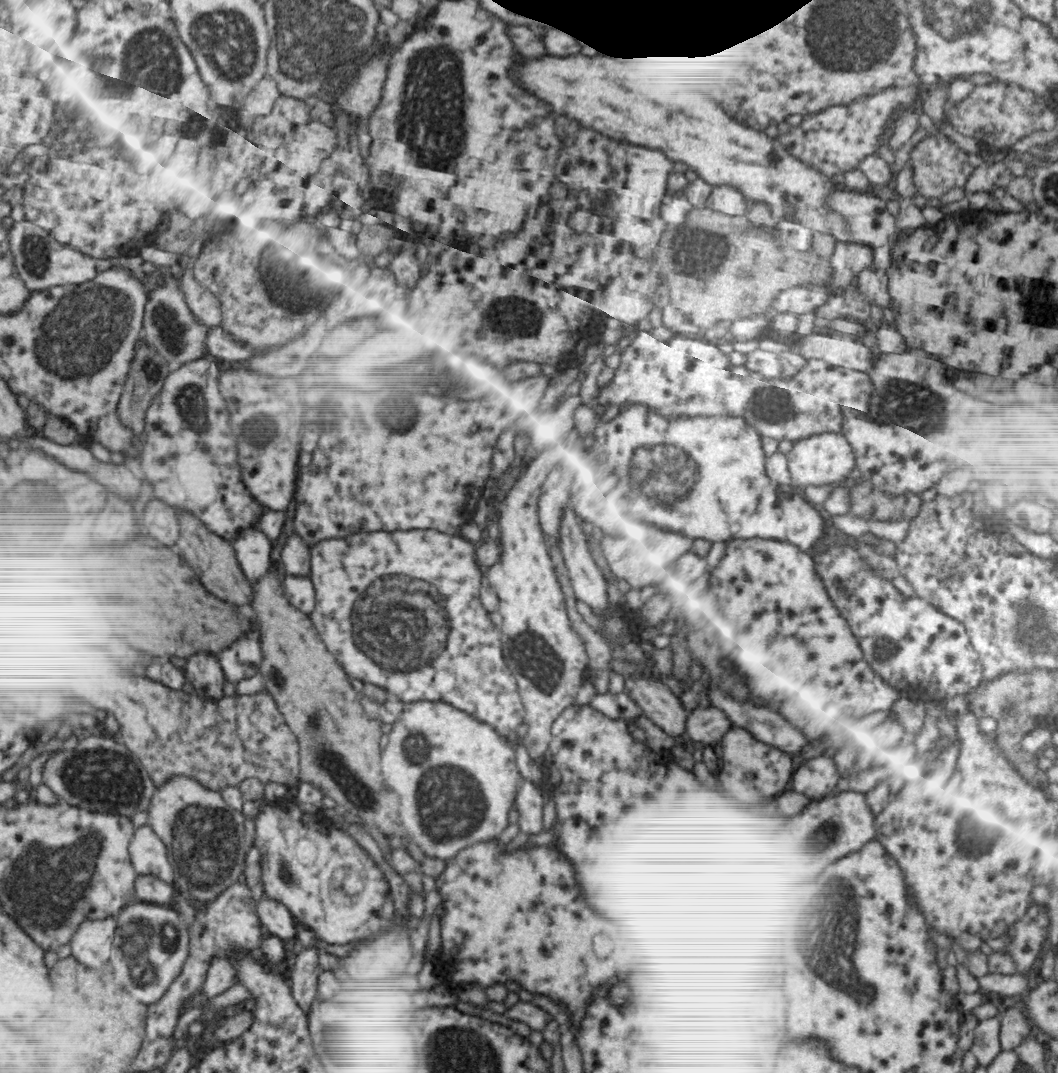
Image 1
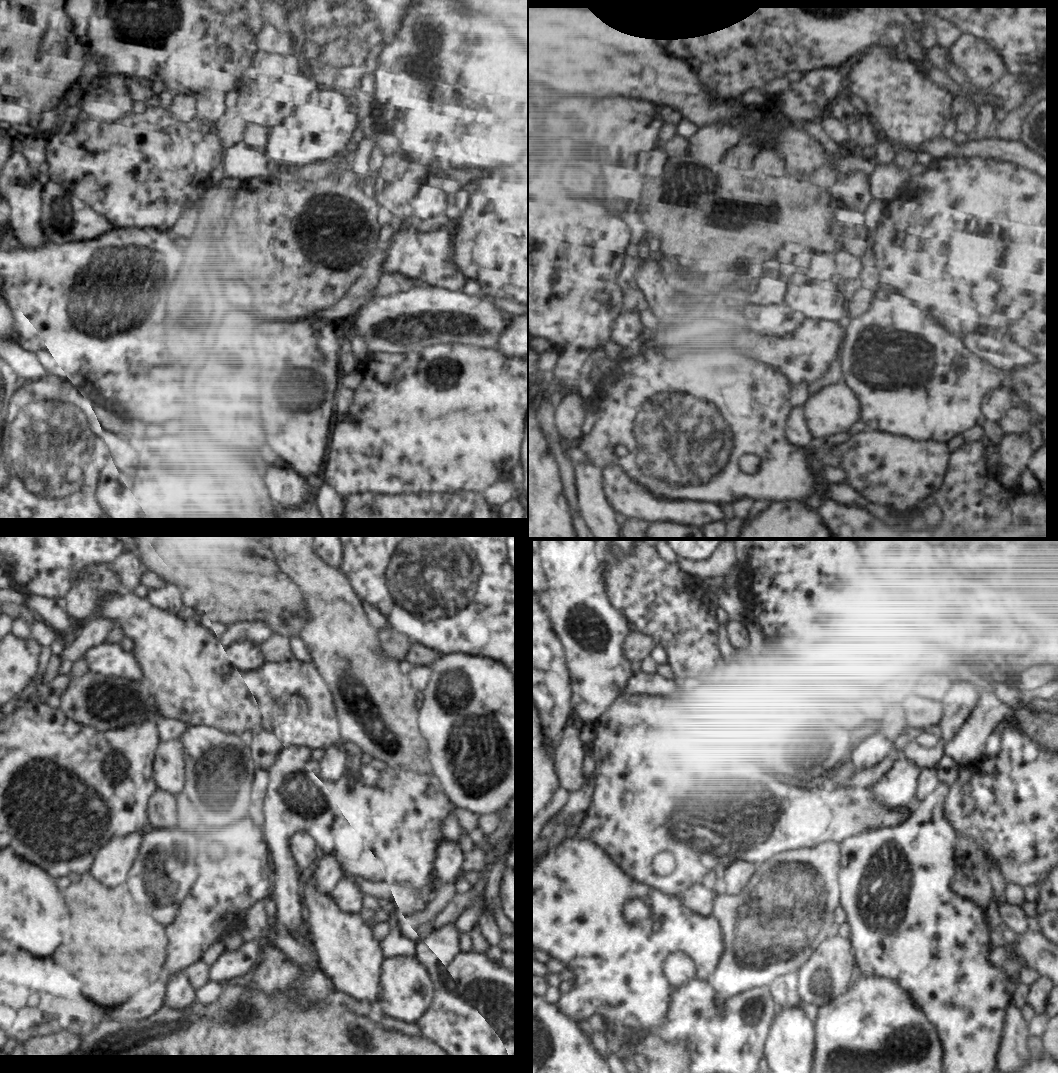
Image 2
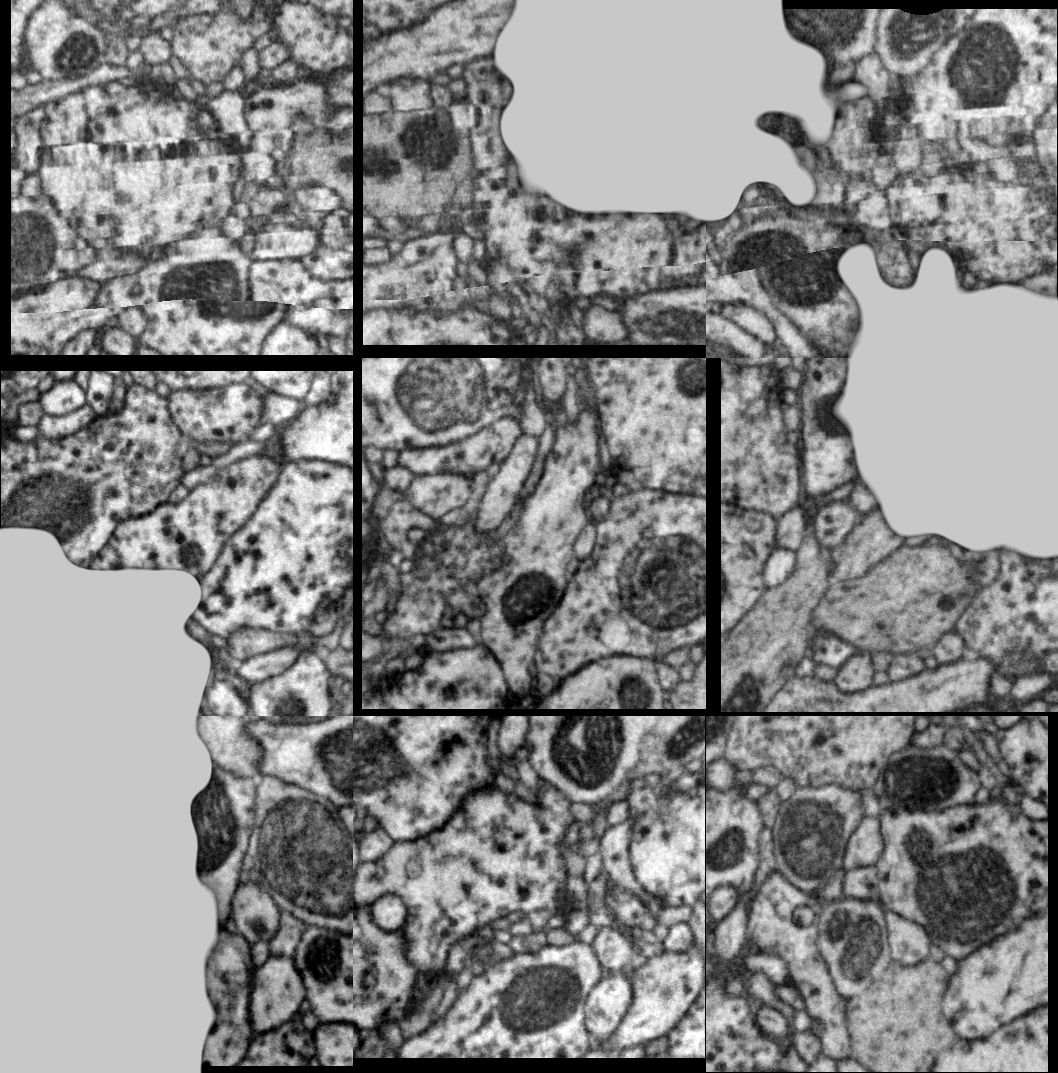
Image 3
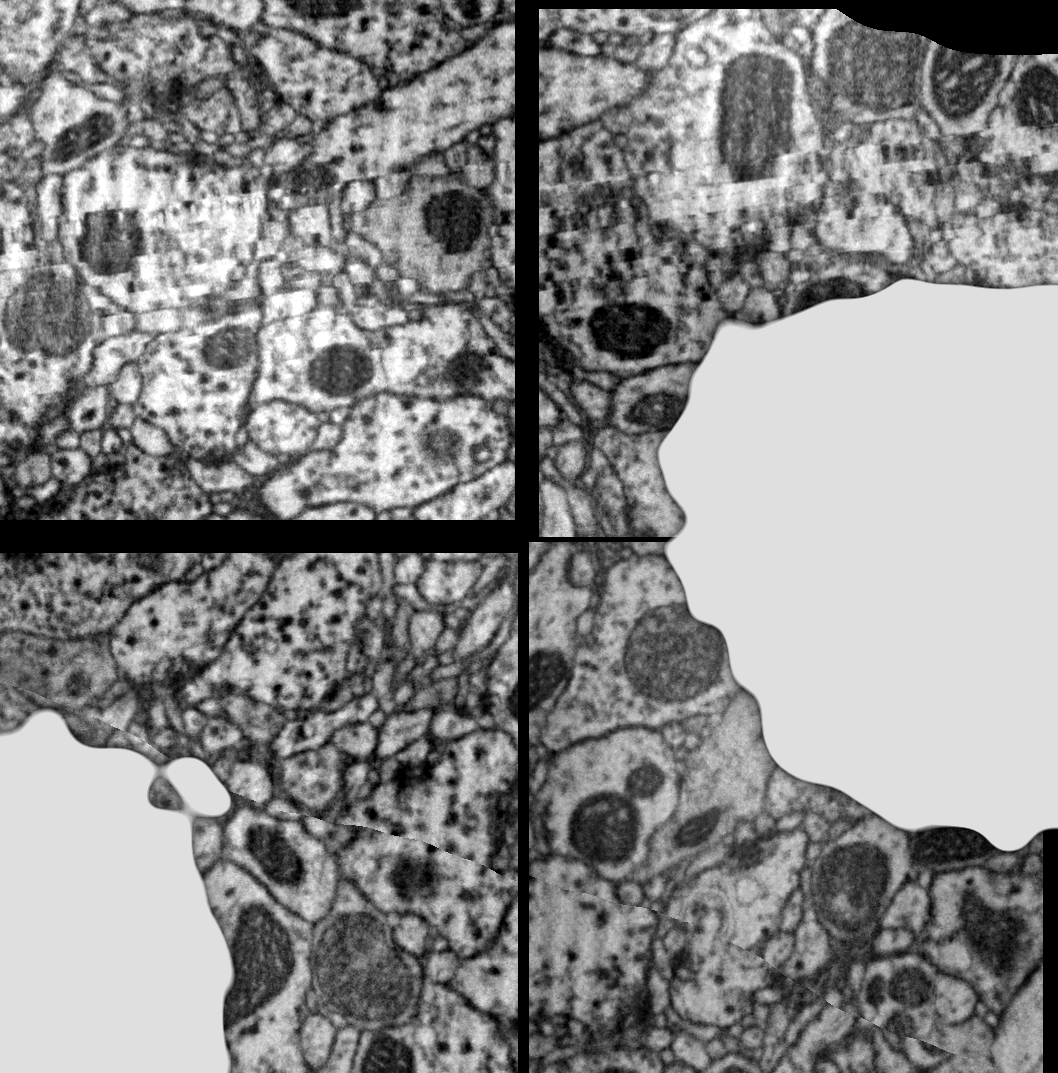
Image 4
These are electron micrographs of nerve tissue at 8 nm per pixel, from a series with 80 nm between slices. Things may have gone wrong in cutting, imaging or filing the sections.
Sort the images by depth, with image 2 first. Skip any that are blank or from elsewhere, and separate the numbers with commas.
2, 3, 1, 4

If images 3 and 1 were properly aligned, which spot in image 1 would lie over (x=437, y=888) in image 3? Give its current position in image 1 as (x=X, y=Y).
(x=576, y=963)

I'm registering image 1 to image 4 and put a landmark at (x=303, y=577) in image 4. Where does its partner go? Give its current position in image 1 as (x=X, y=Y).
(x=794, y=580)

